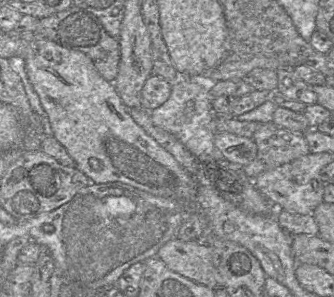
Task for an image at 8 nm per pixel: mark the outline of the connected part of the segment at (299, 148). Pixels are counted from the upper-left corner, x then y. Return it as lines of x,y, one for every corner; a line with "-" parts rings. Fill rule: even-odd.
261,123
253,134
257,145
256,158
241,168
241,172
253,180
264,171
290,163
309,152
305,133
293,133
271,123

